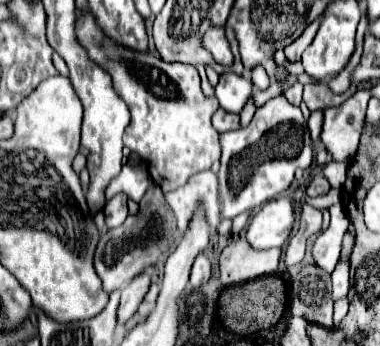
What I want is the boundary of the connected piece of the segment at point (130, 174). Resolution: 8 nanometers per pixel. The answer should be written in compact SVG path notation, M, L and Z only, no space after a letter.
M124 163L122 171L106 187L106 195L114 195L118 191L126 191L128 198L142 199L150 185L152 185L152 179L148 177L146 167L136 167L132 163Z

